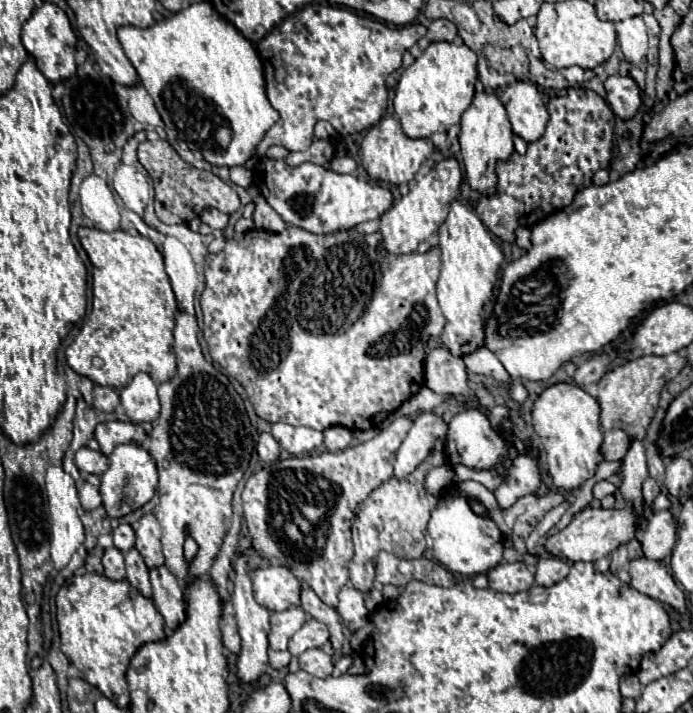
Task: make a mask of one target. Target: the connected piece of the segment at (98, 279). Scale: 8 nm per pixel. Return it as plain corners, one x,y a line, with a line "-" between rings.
79,228
79,242
81,246
85,248
91,264
93,264
93,300
92,310
87,316
79,336
73,340
73,344
67,348
65,356
67,356
67,364
81,376
87,376
89,380
93,380
95,384
101,384
101,386
109,386
109,388
125,388
129,384
129,380
137,374
137,372
147,372
157,384
163,384
167,380
171,380
177,372
177,366
175,366
175,352
171,350
173,348
173,328
175,328
175,316
179,312
177,308
177,300
175,300
175,294
171,290
171,284
169,284
169,276
165,272
165,266
163,266
163,256
161,252
157,250
157,246
149,240
149,238
143,238
143,236
131,236
123,230
115,230
115,232
103,232
103,230
97,230
97,228

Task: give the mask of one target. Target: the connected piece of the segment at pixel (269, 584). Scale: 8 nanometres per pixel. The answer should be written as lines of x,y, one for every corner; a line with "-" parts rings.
281,566
257,568
251,574
251,582
253,582
255,600
269,610
279,612
299,604
301,584
291,574
289,568
281,568

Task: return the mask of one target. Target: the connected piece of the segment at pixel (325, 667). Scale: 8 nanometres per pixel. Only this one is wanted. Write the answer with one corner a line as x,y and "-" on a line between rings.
311,648
309,652
303,652
299,656
299,666
301,666
301,670
305,670
317,678
325,678
333,672
331,656
319,648

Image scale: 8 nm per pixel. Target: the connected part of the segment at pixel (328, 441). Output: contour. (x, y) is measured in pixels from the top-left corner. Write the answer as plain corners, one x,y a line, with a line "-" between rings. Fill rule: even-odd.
333,426
333,428
327,428
323,434
325,434
325,448
329,452
337,452
353,444
353,432
349,428

